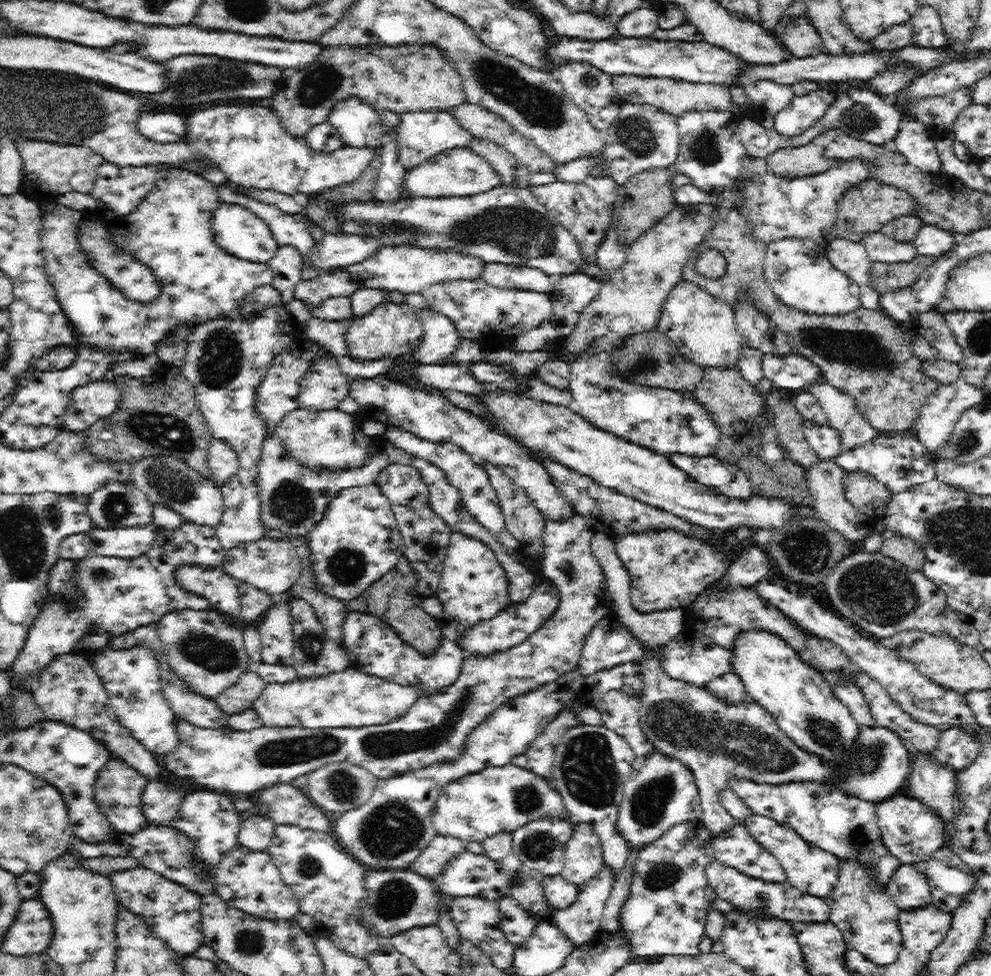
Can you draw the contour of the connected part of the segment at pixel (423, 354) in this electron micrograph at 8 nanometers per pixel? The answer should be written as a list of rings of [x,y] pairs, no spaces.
[[[432,308],[417,309],[416,314],[424,329],[420,345],[415,352],[416,362],[421,364],[443,363],[454,354],[460,344],[461,336],[455,324],[443,314]]]

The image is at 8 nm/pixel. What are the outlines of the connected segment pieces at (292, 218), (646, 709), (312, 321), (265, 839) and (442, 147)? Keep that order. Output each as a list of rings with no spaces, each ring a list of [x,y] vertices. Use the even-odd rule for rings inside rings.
[[[223,184],[217,185],[216,191],[221,202],[244,206],[252,211],[256,217],[264,220],[266,225],[270,226],[271,233],[274,234],[280,247],[292,246],[296,248],[303,258],[301,280],[312,280],[312,278],[316,278],[320,274],[316,269],[309,268],[305,264],[308,250],[314,246],[315,241],[312,233],[310,233],[310,227],[308,227],[308,221],[306,221],[304,214],[286,214],[277,206],[232,192],[231,188]]]
[[[655,656],[644,658],[636,665],[643,680],[643,689],[638,695],[641,700],[639,726],[656,751],[678,758],[694,771],[703,810],[700,821],[713,837],[738,823],[722,806],[718,794],[729,786],[727,779],[730,775],[769,785],[822,782],[826,776],[830,784],[834,782],[834,775],[841,775],[832,763],[823,762],[818,754],[796,746],[780,730],[774,717],[756,702],[729,704],[706,687],[675,681],[664,672],[661,661]]]
[[[311,315],[304,327],[312,340],[319,342],[329,353],[342,357],[348,354],[346,334],[350,321],[350,317],[341,321],[330,321]]]
[[[261,814],[252,815],[241,821],[241,829],[238,834],[238,843],[251,848],[252,851],[264,851],[272,844],[276,823]]]
[[[449,110],[403,112],[399,117],[401,121],[397,126],[396,136],[399,142],[399,159],[407,170],[416,168],[441,152],[468,147],[469,142],[475,137],[462,128],[460,121]]]

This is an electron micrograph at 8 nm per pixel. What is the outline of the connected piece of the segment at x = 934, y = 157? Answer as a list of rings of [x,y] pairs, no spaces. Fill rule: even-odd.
[[[904,118],[898,136],[890,142],[891,148],[903,154],[906,162],[928,175],[942,173],[942,163],[935,147],[935,136],[920,121]]]

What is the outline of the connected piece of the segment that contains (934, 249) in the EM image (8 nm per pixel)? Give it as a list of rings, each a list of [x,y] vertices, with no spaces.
[[[922,225],[912,243],[915,245],[917,254],[922,256],[933,256],[934,259],[946,254],[958,236],[952,231],[941,229],[934,225]]]

